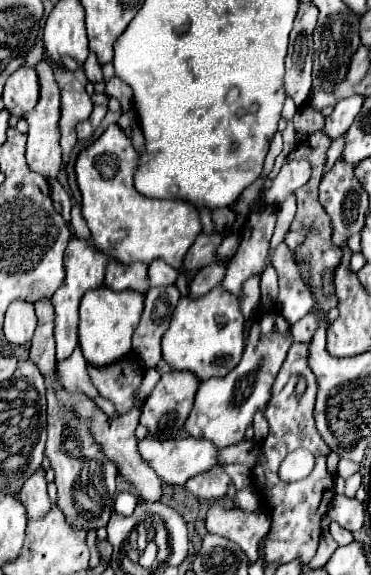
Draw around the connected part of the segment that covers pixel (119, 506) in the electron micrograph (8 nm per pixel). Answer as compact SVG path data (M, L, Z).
M123 491L123 493L119 493L117 499L115 499L115 511L121 513L121 515L131 515L137 503L139 503L139 499L137 499L133 493Z

